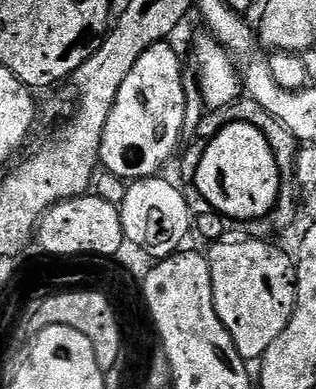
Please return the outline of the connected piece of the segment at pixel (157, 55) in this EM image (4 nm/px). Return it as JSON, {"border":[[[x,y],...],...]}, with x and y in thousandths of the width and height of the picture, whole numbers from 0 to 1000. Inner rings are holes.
{"border":[[[535,105],[481,113],[481,123],[449,136],[443,154],[430,154],[392,216],[380,216],[380,237],[367,237],[367,267],[354,267],[342,319],[329,319],[329,350],[310,393],[320,424],[342,445],[364,447],[373,458],[402,458],[399,468],[411,473],[509,450],[516,445],[509,437],[522,432],[525,414],[547,401],[563,362],[576,365],[582,355],[576,332],[582,308],[595,298],[595,283],[589,283],[595,260],[585,252],[585,226],[576,213],[582,180],[560,134],[538,116]]]}

